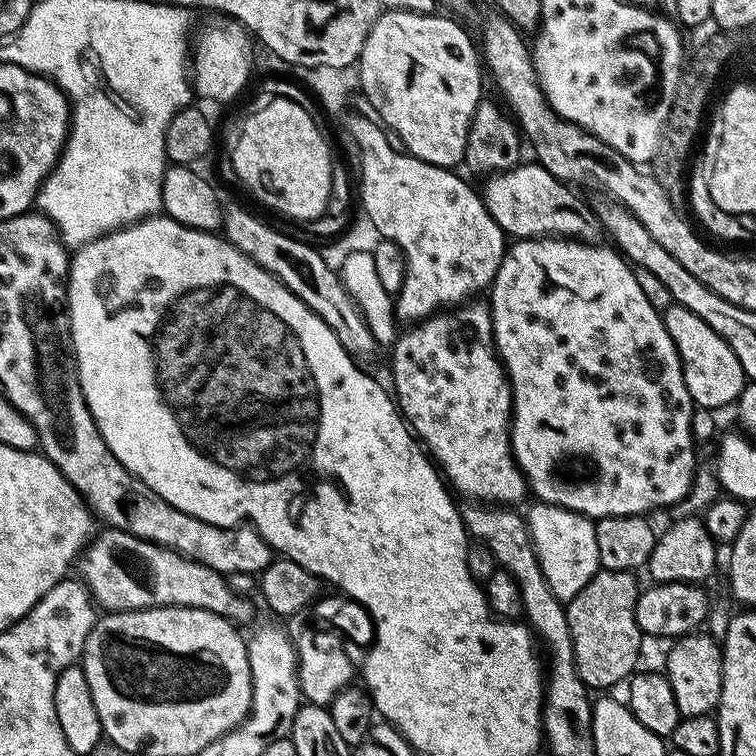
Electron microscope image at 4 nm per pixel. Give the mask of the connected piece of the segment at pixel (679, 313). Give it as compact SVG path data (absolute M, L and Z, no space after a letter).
M673 303L663 314L664 325L679 352L683 366L683 378L693 403L702 410L716 410L728 404L733 405L741 394L746 377L737 355L729 344L702 318L680 304Z

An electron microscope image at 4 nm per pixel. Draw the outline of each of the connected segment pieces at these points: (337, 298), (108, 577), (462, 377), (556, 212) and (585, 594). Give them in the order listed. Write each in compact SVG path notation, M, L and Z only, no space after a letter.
M225 207L222 212L222 235L225 240L233 244L239 252L244 252L262 270L271 272L295 294L306 307L342 342L342 346L354 358L361 358L367 352L377 351L378 345L374 334L370 332L370 326L366 324L366 318L360 313L360 307L350 298L346 286L340 281L340 273L337 269L330 269L322 262L322 254L319 247L311 248L276 228L271 228L264 220L251 216L244 208Z
M116 528L101 531L89 543L82 553L79 568L79 575L93 601L108 612L174 607L205 608L233 622L248 620L252 616L252 600L236 593L224 573L210 570L189 556L129 532L119 532Z
M465 302L451 310L441 310L437 312L435 316L428 316L425 320L413 323L411 327L409 327L412 328L409 330L409 332L401 331L396 337L396 343L391 345L390 348L390 352L392 352L392 384L390 383L390 388L391 391L394 393L394 399L408 427L411 428L413 433L415 433L415 435L418 437L421 445L423 445L423 447L426 449L429 457L431 457L431 459L438 465L443 479L447 481L447 483L451 485L451 487L455 489L457 493L459 493L458 491L460 491L462 495L468 496L464 498L471 498L473 501L483 502L485 504L490 504L493 506L520 506L516 504L520 504L523 502L524 495L527 497L529 495L530 489L528 487L528 480L524 476L524 471L521 470L521 468L518 467L516 464L516 459L514 458L514 454L512 453L512 445L510 443L510 429L512 426L512 387L508 384L508 374L504 371L504 364L503 362L501 362L499 354L496 353L496 343L494 342L494 334L492 333L492 309L487 303L476 303L477 302Z
M522 162L505 172L491 175L485 186L482 188L484 205L488 213L498 222L498 226L504 233L512 238L539 238L542 236L554 236L557 238L571 238L585 244L595 244L605 235L604 227L596 217L595 211L588 208L575 196L573 189L563 180L554 178L552 174L540 164L535 162Z
M603 569L597 572L593 580L586 582L586 586L582 586L582 590L578 590L578 594L574 594L572 600L567 601L566 607L570 622L570 634L574 642L576 669L582 682L587 684L589 689L612 690L615 684L623 685L637 671L636 663L640 660L642 633L636 617L636 603L642 588L641 585L636 585L634 577L632 572Z

